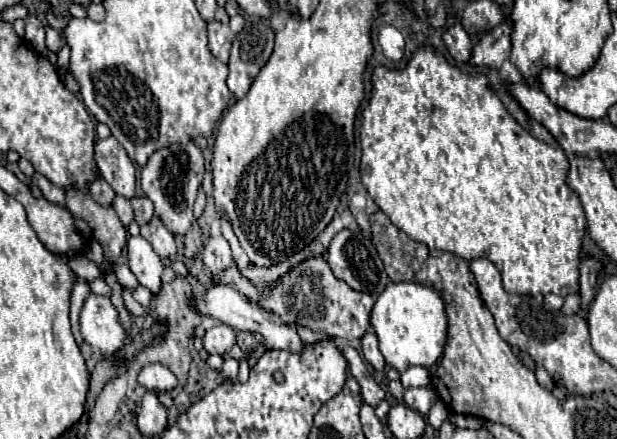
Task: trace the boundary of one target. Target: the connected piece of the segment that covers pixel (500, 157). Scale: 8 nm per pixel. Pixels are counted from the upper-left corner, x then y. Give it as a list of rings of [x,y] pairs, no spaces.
[[[433,46],[419,48],[407,62],[405,68],[387,68],[375,66],[371,74],[371,100],[361,116],[361,182],[367,188],[369,196],[375,204],[391,218],[391,222],[401,228],[409,238],[427,244],[429,250],[445,250],[453,252],[465,260],[487,258],[491,260],[503,278],[503,286],[513,294],[559,294],[567,296],[569,292],[579,290],[579,248],[585,230],[585,214],[575,190],[567,186],[569,158],[561,148],[553,148],[533,134],[529,134],[503,106],[499,96],[495,94],[491,82],[483,74],[465,74],[457,66],[451,66],[445,56]]]

